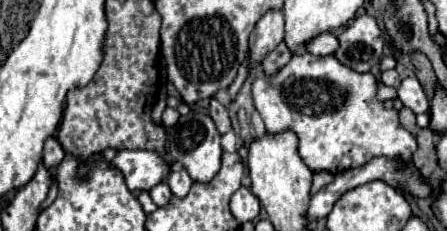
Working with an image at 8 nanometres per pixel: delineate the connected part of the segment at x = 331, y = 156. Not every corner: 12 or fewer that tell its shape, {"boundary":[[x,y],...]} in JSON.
{"boundary":[[298,51],[252,99],[312,171],[410,159],[378,79]]}

